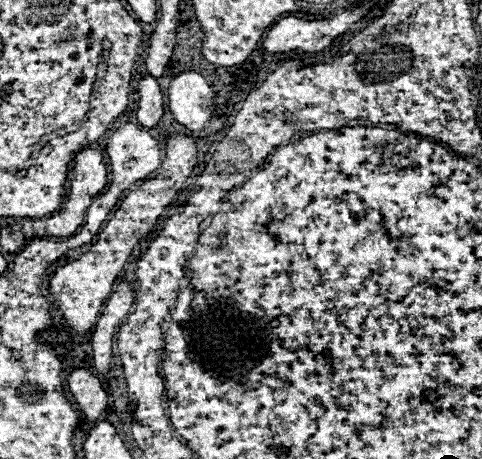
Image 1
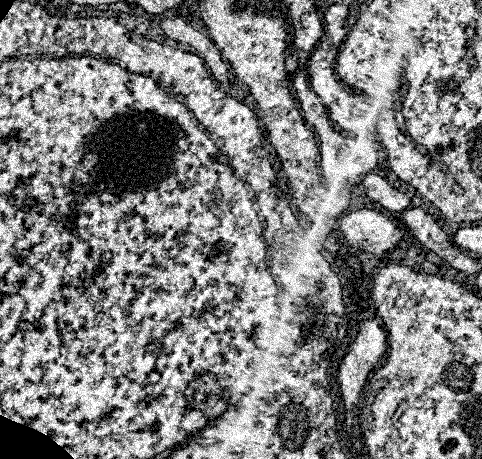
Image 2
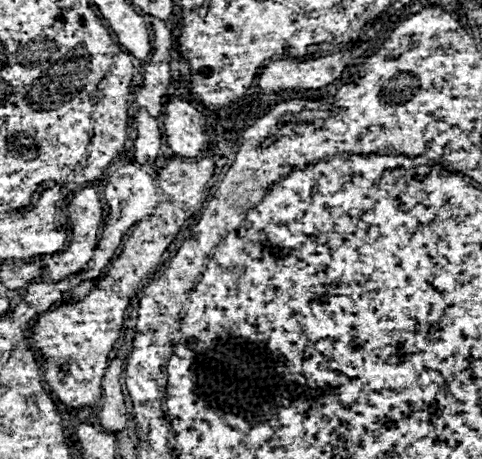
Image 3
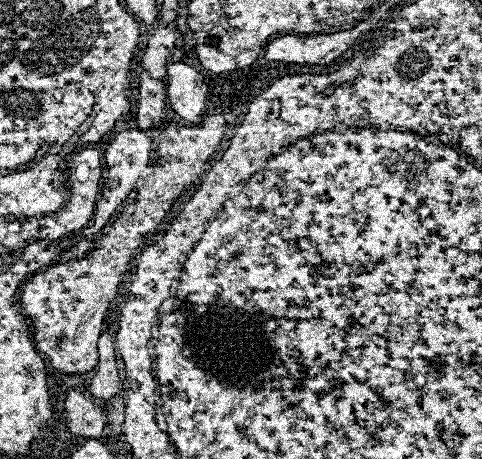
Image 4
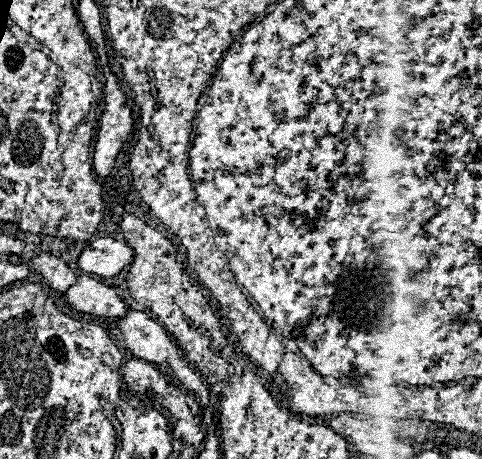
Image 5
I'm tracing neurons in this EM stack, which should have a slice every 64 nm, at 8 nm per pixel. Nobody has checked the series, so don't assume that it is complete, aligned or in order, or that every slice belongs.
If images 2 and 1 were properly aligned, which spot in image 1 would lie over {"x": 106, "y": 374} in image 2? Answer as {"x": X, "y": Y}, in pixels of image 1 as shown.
{"x": 435, "y": 250}

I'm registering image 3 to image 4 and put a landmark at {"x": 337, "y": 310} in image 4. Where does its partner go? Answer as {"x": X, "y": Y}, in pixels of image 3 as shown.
{"x": 341, "y": 335}

